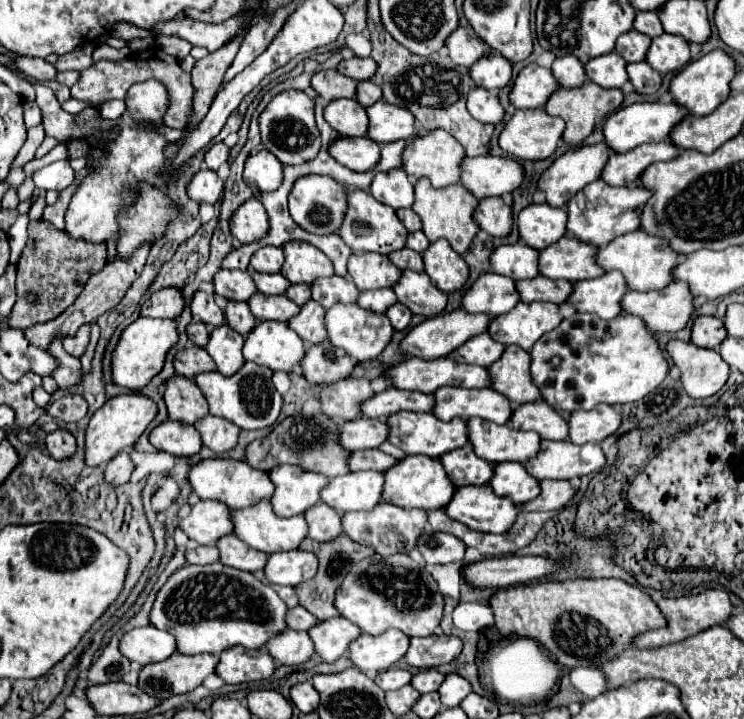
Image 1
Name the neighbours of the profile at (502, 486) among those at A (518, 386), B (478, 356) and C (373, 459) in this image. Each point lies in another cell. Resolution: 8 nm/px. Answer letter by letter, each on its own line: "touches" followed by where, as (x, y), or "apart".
A: apart
B: apart
C: apart

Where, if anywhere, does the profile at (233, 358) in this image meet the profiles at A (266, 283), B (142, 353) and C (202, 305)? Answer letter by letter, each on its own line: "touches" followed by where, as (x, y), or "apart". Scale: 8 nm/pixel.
A: apart
B: apart
C: touches (216, 326)

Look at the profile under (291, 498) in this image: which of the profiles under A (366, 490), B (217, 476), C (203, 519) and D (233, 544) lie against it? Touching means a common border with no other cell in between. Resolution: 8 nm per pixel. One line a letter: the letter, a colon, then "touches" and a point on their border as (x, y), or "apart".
A: touches (321, 489)
B: touches (272, 483)
C: apart
D: apart

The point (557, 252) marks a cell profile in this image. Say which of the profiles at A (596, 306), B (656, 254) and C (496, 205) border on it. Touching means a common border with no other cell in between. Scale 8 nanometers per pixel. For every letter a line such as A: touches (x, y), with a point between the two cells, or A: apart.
A: touches (588, 278)
B: touches (598, 264)
C: apart

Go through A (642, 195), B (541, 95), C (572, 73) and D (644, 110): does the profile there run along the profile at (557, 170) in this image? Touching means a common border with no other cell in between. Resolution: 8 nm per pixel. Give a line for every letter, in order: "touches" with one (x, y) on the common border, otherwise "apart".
A: touches (580, 189)
B: apart
C: apart
D: touches (608, 146)

